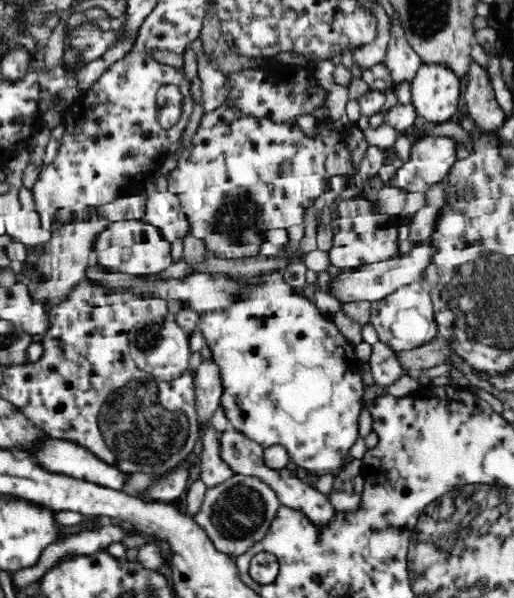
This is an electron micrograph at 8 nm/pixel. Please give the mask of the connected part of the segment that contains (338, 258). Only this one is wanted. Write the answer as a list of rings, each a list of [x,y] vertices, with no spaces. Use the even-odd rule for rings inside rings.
[[[360,192],[349,200],[340,202],[335,209],[337,218],[331,221],[333,244],[329,249],[332,265],[343,271],[358,269],[362,265],[386,261],[399,254],[397,229],[399,219],[393,215],[376,213],[372,210],[372,202]]]

